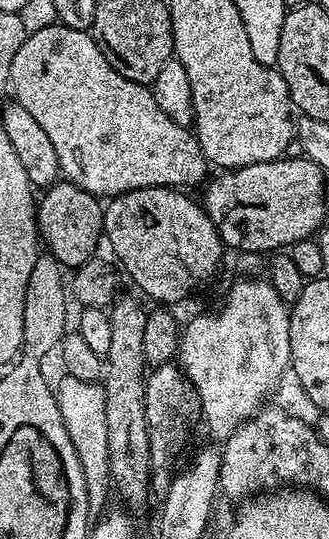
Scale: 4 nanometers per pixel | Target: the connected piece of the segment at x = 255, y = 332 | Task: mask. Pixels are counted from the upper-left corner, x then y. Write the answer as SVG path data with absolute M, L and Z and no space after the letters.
M244 276L240 279L241 282L236 282L228 290L228 299L224 302L224 307L221 310L216 310L213 314L200 314L193 320L189 326L183 327L180 335L180 348L178 351L178 362L182 367L188 379L194 384L194 388L198 388L198 396L200 397L200 408L202 411L203 421L208 421L208 426L214 433L220 437L220 440L225 440L231 436L235 430L245 421L255 417L261 411L262 407L267 403L268 397L272 394L272 389L276 386L276 378L280 378L290 370L290 363L292 357L290 356L290 320L288 315L290 313L289 307L286 305L283 298L278 296L278 292L273 288L271 282L265 280L260 276Z

